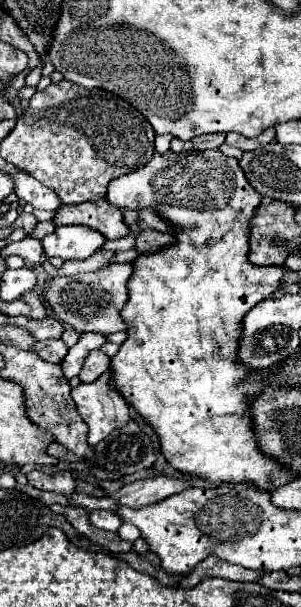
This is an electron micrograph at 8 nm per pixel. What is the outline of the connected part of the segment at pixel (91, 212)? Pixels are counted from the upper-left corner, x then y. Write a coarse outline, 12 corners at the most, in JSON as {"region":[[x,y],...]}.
{"region":[[106,198],[62,206],[56,226],[82,224],[108,240],[130,230]]}

